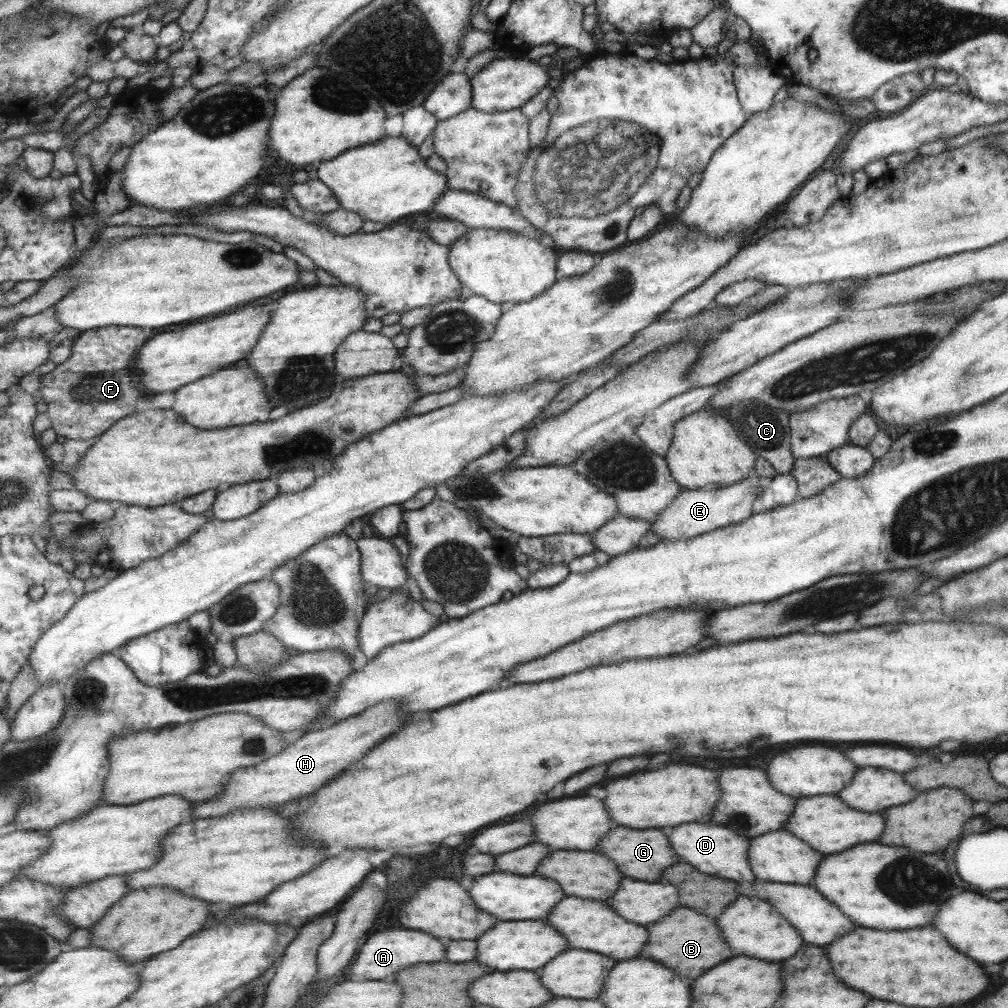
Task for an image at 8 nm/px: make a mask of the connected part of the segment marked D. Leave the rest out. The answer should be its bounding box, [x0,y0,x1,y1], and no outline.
[668,822,758,883]

